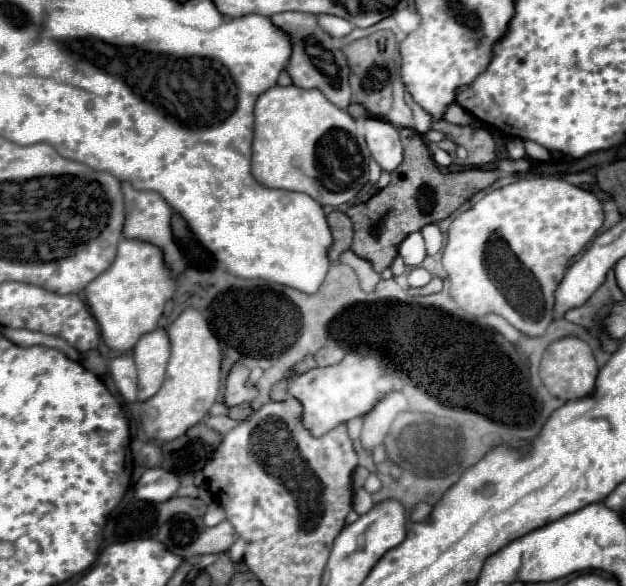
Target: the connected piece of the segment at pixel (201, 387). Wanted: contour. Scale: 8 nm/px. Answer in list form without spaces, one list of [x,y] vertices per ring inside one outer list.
[[[185,308],[167,328],[171,342],[171,358],[167,364],[165,384],[153,400],[145,400],[141,408],[141,424],[149,438],[169,442],[185,434],[187,428],[201,422],[213,406],[221,384],[221,350],[207,320],[197,308]]]

